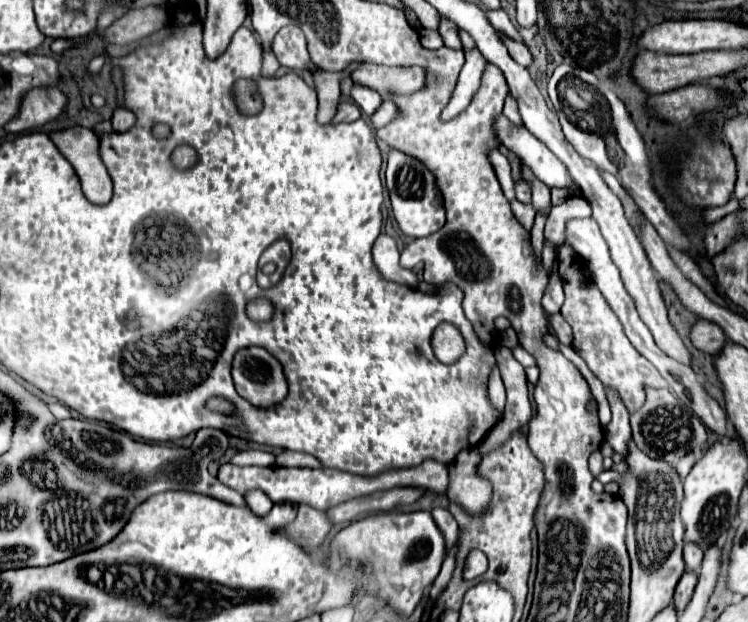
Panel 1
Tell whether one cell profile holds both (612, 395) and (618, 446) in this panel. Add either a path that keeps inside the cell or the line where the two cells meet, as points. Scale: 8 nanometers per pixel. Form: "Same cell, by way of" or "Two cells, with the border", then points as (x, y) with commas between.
Same cell, by way of (624, 417)

